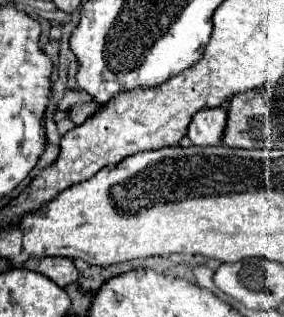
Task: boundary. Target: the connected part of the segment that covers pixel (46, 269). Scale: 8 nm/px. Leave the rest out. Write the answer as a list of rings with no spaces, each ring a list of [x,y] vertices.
[[[43,257],[43,259],[31,259],[23,265],[29,271],[37,271],[45,277],[49,277],[53,283],[57,283],[59,287],[67,287],[69,283],[77,281],[77,269],[73,265],[71,259],[63,259],[63,257]]]

